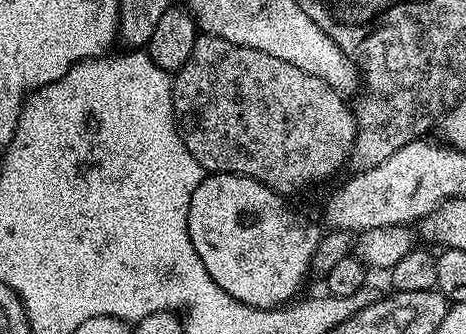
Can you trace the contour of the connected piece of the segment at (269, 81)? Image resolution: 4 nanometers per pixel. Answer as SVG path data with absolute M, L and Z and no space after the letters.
M199 34L196 45L192 45L192 57L173 76L172 86L174 121L188 153L196 157L203 172L252 177L279 195L291 197L347 166L358 132L351 104L320 77L312 77L312 73L272 57L272 53Z

